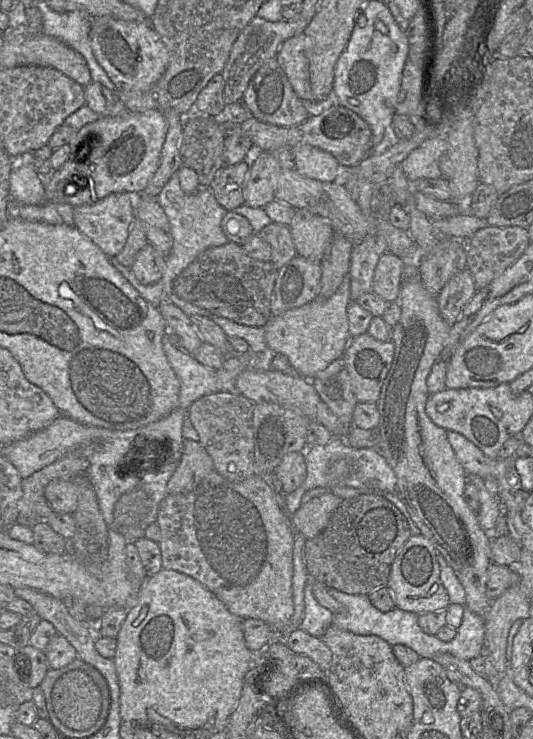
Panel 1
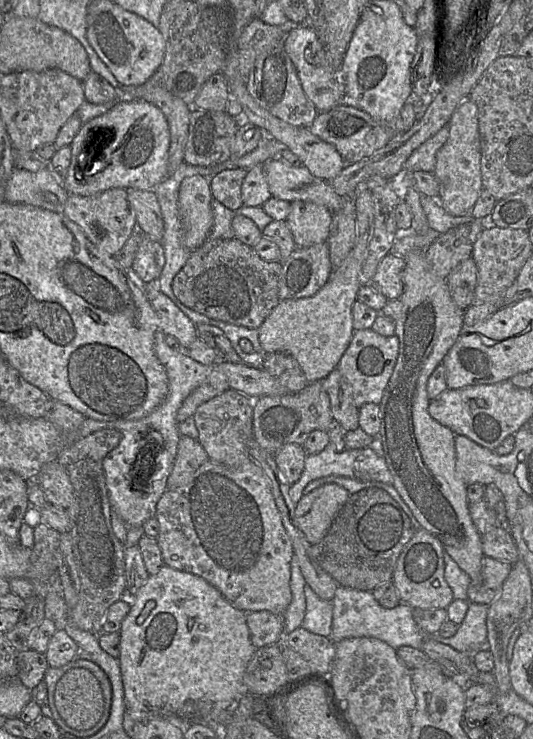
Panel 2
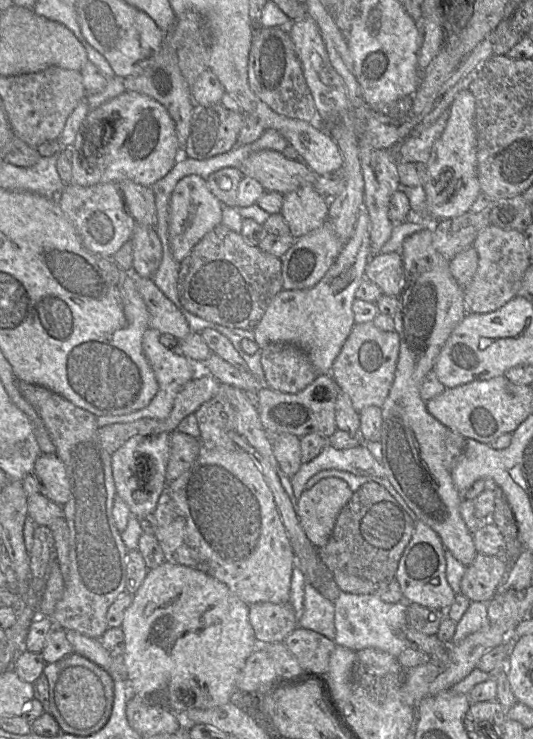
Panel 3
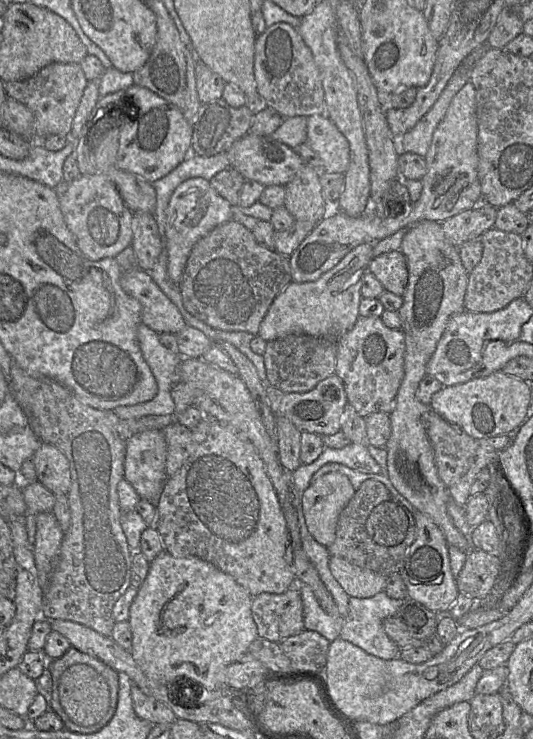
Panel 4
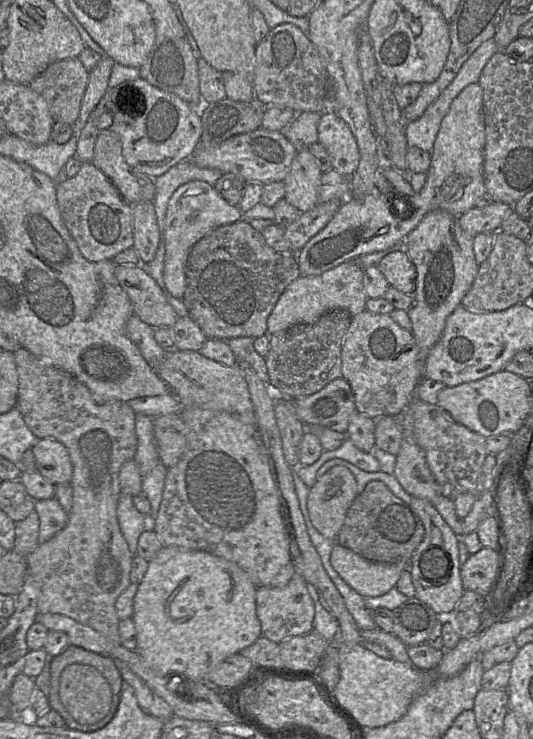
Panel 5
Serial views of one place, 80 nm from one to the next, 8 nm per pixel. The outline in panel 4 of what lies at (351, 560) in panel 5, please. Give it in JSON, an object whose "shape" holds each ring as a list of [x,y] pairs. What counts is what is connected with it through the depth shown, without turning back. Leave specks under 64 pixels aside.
{"shape":[[[330,557],[329,567],[350,597],[370,598],[383,592],[386,587],[387,576],[360,568],[341,557]]]}

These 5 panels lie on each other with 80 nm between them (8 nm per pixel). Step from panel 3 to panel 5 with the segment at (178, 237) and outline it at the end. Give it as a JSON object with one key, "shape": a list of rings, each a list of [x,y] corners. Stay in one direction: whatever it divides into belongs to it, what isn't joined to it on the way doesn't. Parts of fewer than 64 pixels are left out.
{"shape":[[[190,181],[180,186],[171,196],[165,219],[164,284],[169,293],[183,299],[186,288],[186,266],[193,246],[218,227],[242,220],[243,212],[230,205],[210,184]]]}

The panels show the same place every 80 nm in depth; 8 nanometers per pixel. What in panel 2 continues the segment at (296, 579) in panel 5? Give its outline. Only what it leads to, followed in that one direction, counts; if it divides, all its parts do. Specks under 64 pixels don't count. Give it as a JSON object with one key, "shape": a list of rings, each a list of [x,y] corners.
{"shape":[[[267,610],[247,612],[246,622],[251,642],[256,648],[281,643],[284,628],[283,614]]]}

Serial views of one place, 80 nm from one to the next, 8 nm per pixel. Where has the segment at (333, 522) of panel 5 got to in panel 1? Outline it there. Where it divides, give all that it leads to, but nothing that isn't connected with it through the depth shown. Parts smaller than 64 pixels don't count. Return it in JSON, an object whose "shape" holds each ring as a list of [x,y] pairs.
{"shape":[[[324,493],[301,504],[291,516],[294,529],[306,540],[316,537],[325,529],[342,501],[342,498],[333,493]]]}

